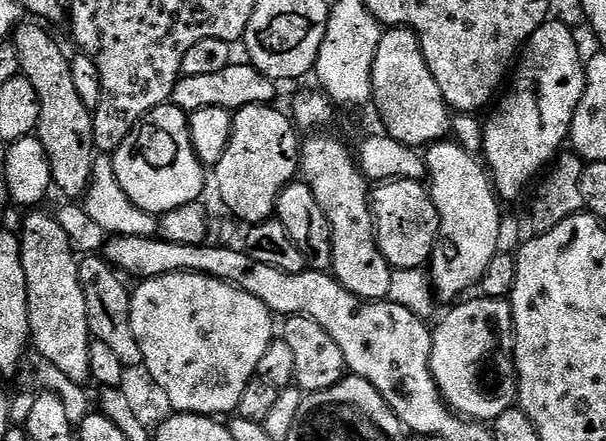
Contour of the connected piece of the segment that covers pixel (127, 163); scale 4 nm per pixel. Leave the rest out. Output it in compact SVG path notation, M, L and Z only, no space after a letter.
M173 103L165 106L166 117L162 112L161 108L157 108L141 117L112 157L116 179L120 179L120 187L124 187L124 195L128 195L128 199L132 199L136 207L155 215L174 211L176 207L184 207L188 203L199 200L203 196L202 188L208 185L207 170L202 160L195 155L194 145L190 142L189 116L179 105Z

